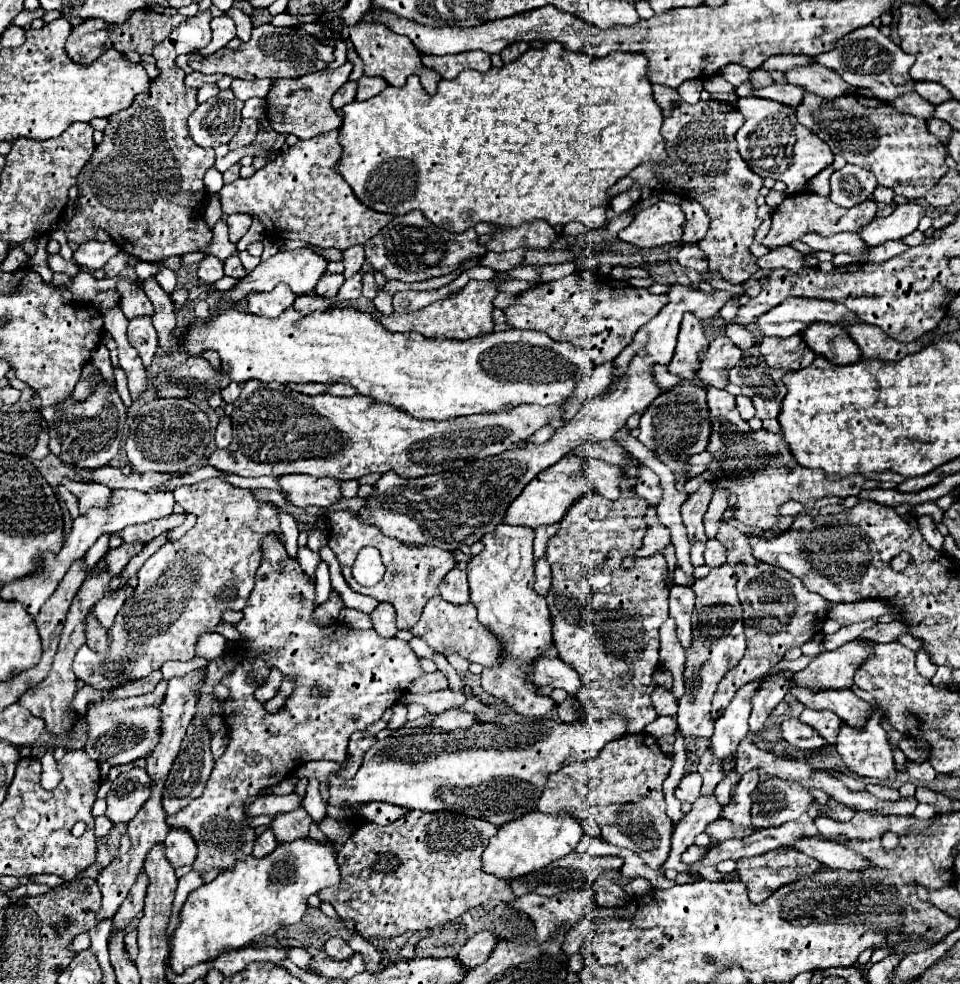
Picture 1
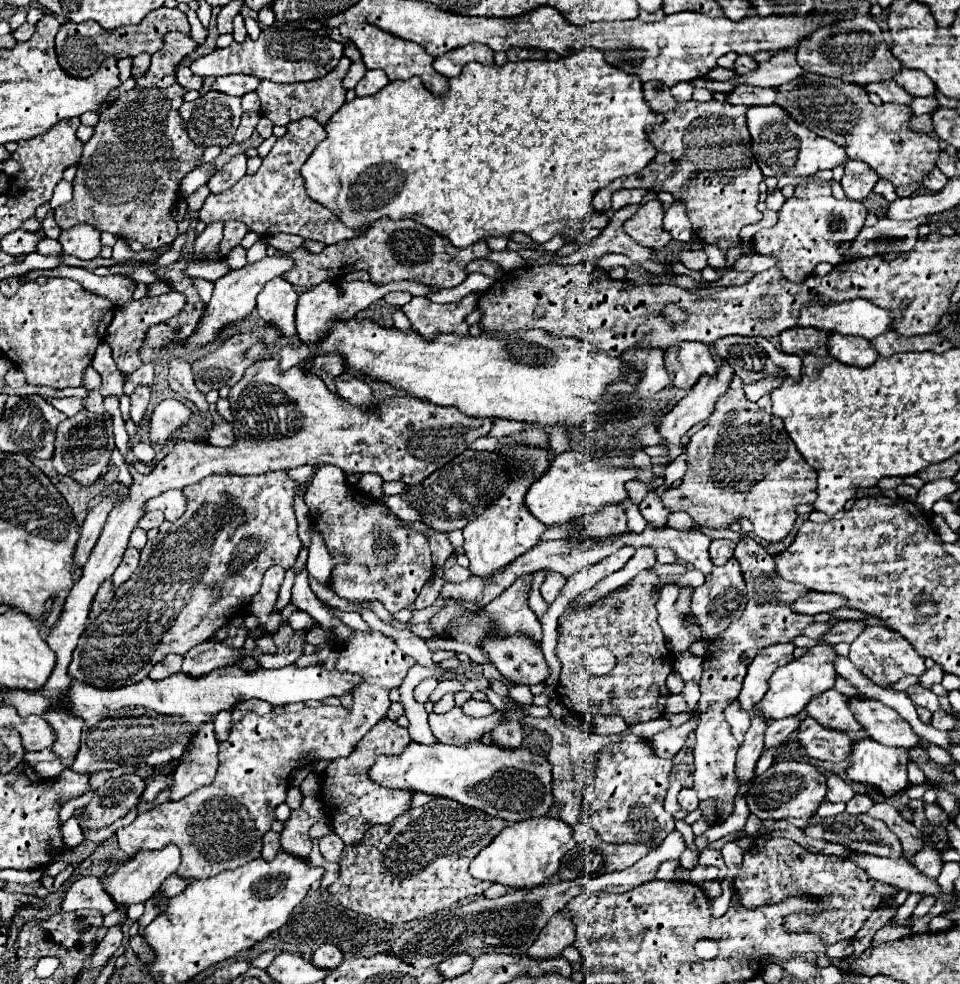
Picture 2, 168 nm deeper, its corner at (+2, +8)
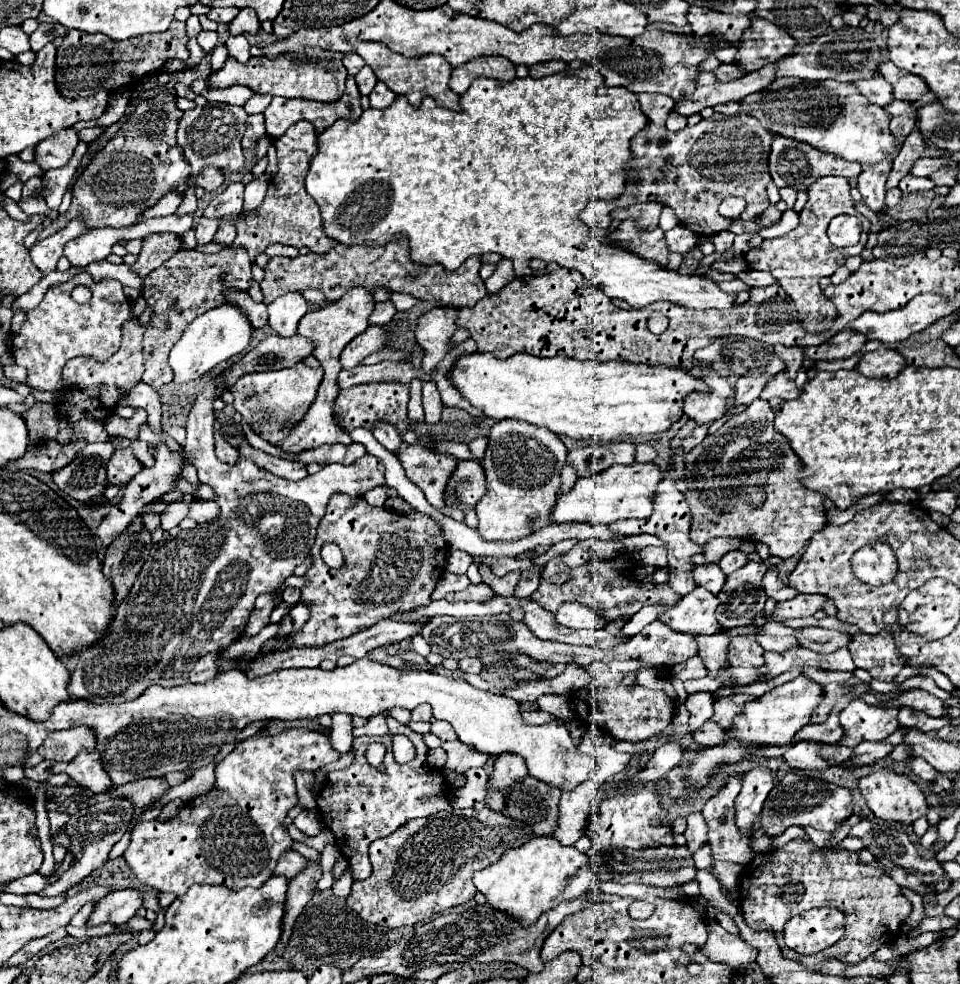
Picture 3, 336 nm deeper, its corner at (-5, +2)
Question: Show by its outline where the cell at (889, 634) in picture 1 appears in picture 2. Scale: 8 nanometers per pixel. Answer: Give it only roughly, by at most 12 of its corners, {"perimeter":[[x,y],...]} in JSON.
{"perimeter":[[842,620],[824,636],[828,644],[850,644],[862,634],[862,620]]}

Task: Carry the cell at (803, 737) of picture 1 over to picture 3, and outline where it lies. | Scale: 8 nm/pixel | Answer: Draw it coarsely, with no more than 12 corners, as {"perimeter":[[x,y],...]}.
{"perimeter":[[861,742],[855,764],[873,764],[893,752],[893,744]]}

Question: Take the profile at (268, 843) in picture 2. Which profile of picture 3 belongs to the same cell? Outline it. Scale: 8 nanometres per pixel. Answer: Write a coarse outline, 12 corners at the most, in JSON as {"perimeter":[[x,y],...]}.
{"perimeter":[[299,852],[283,854],[275,874],[291,882],[307,868]]}

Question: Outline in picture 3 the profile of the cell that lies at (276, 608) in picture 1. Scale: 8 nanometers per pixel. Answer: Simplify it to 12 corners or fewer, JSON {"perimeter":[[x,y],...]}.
{"perimeter":[[257,732],[209,794],[139,822],[141,884],[261,888],[293,844],[293,770],[339,754],[319,732]]}

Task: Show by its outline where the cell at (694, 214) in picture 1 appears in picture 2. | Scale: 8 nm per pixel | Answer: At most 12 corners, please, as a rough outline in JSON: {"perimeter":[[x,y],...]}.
{"perimeter":[[674,202],[664,214],[664,230],[690,242],[692,226],[686,208]]}

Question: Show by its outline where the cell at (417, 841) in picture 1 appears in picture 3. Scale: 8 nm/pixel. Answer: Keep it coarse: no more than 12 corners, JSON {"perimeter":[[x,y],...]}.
{"perimeter":[[487,806],[371,842],[347,906],[385,928],[465,904],[535,838]]}

